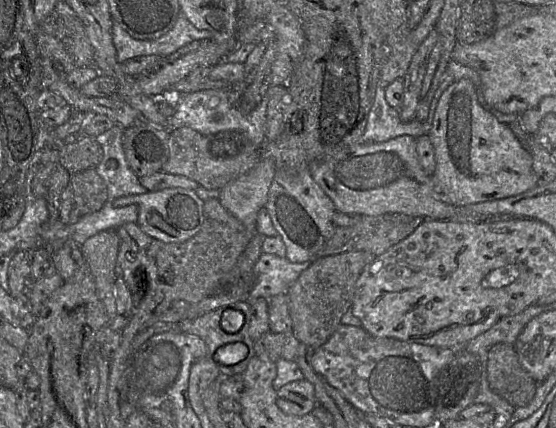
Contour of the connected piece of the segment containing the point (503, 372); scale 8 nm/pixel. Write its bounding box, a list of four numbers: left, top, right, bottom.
[486,343,539,408]

